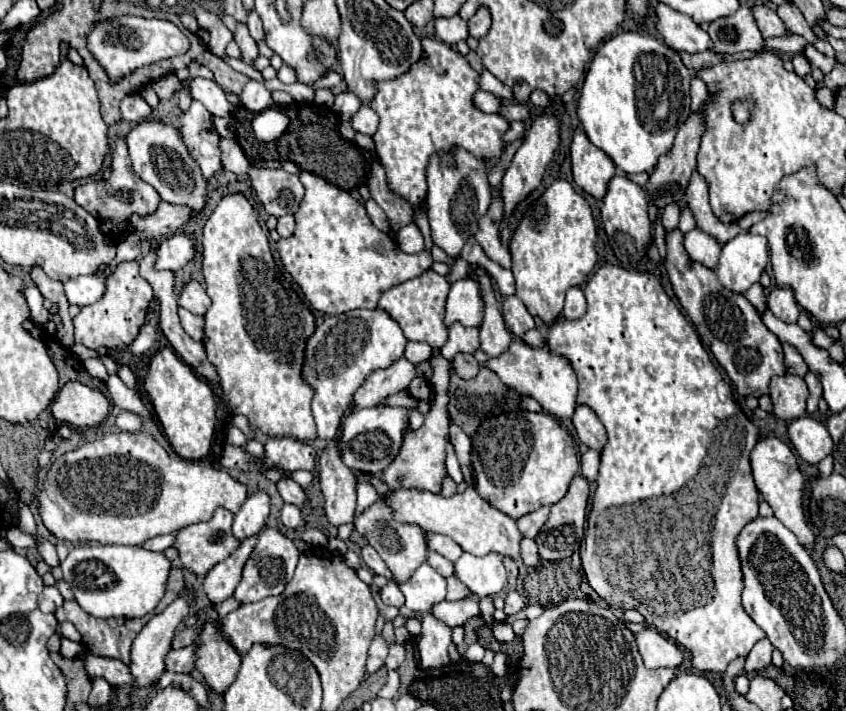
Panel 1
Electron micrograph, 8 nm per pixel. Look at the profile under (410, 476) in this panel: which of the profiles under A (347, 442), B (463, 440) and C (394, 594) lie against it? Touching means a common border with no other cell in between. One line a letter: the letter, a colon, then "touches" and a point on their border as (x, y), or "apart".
A: touches (397, 453)
B: touches (448, 431)
C: apart

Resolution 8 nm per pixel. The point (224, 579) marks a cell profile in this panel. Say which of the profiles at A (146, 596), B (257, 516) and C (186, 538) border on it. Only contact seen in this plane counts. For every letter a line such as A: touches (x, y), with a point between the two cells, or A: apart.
A: apart
B: touches (248, 538)
C: touches (223, 559)

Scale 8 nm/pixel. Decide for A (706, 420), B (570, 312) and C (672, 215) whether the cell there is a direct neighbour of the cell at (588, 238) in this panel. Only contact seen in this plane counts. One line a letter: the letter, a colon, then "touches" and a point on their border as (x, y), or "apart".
A: touches (590, 275)
B: touches (564, 298)
C: apart

